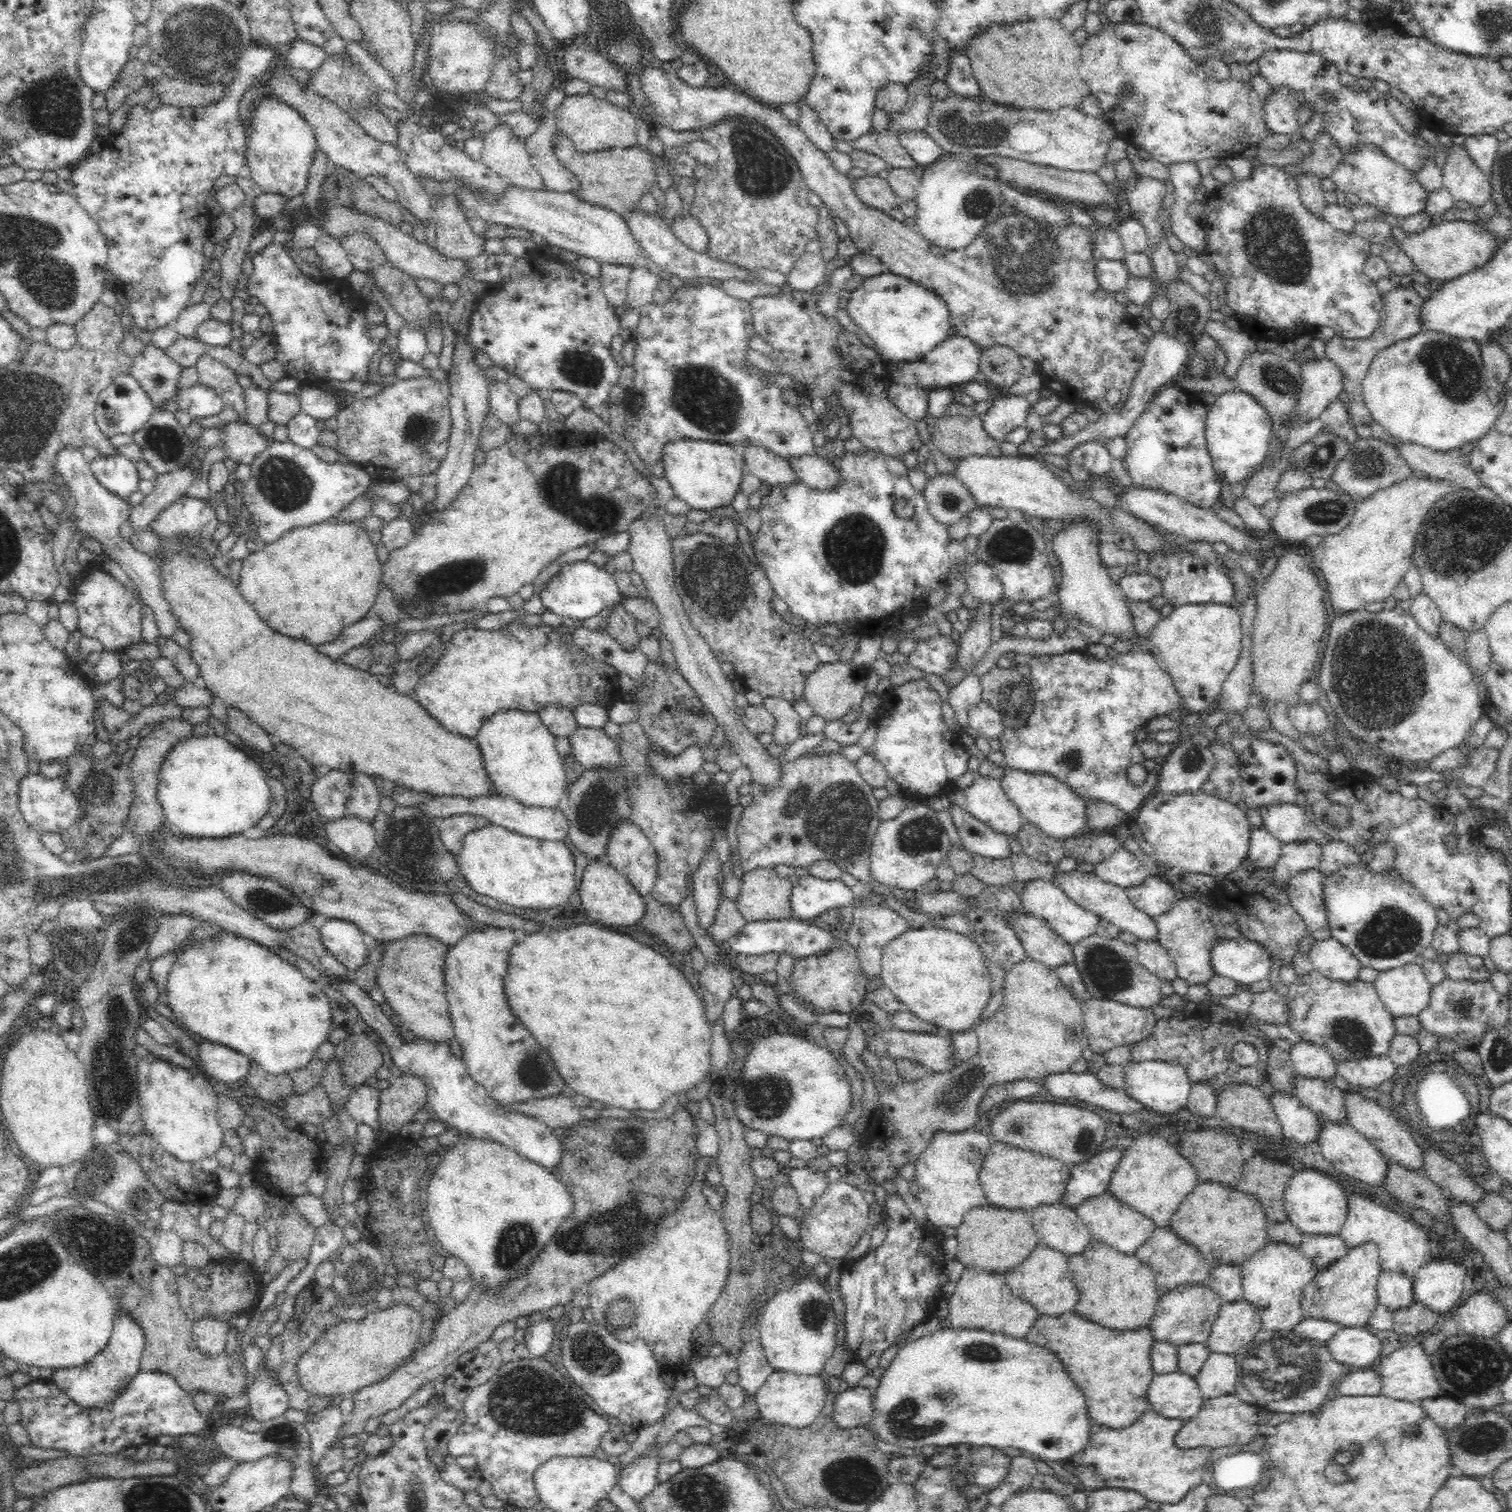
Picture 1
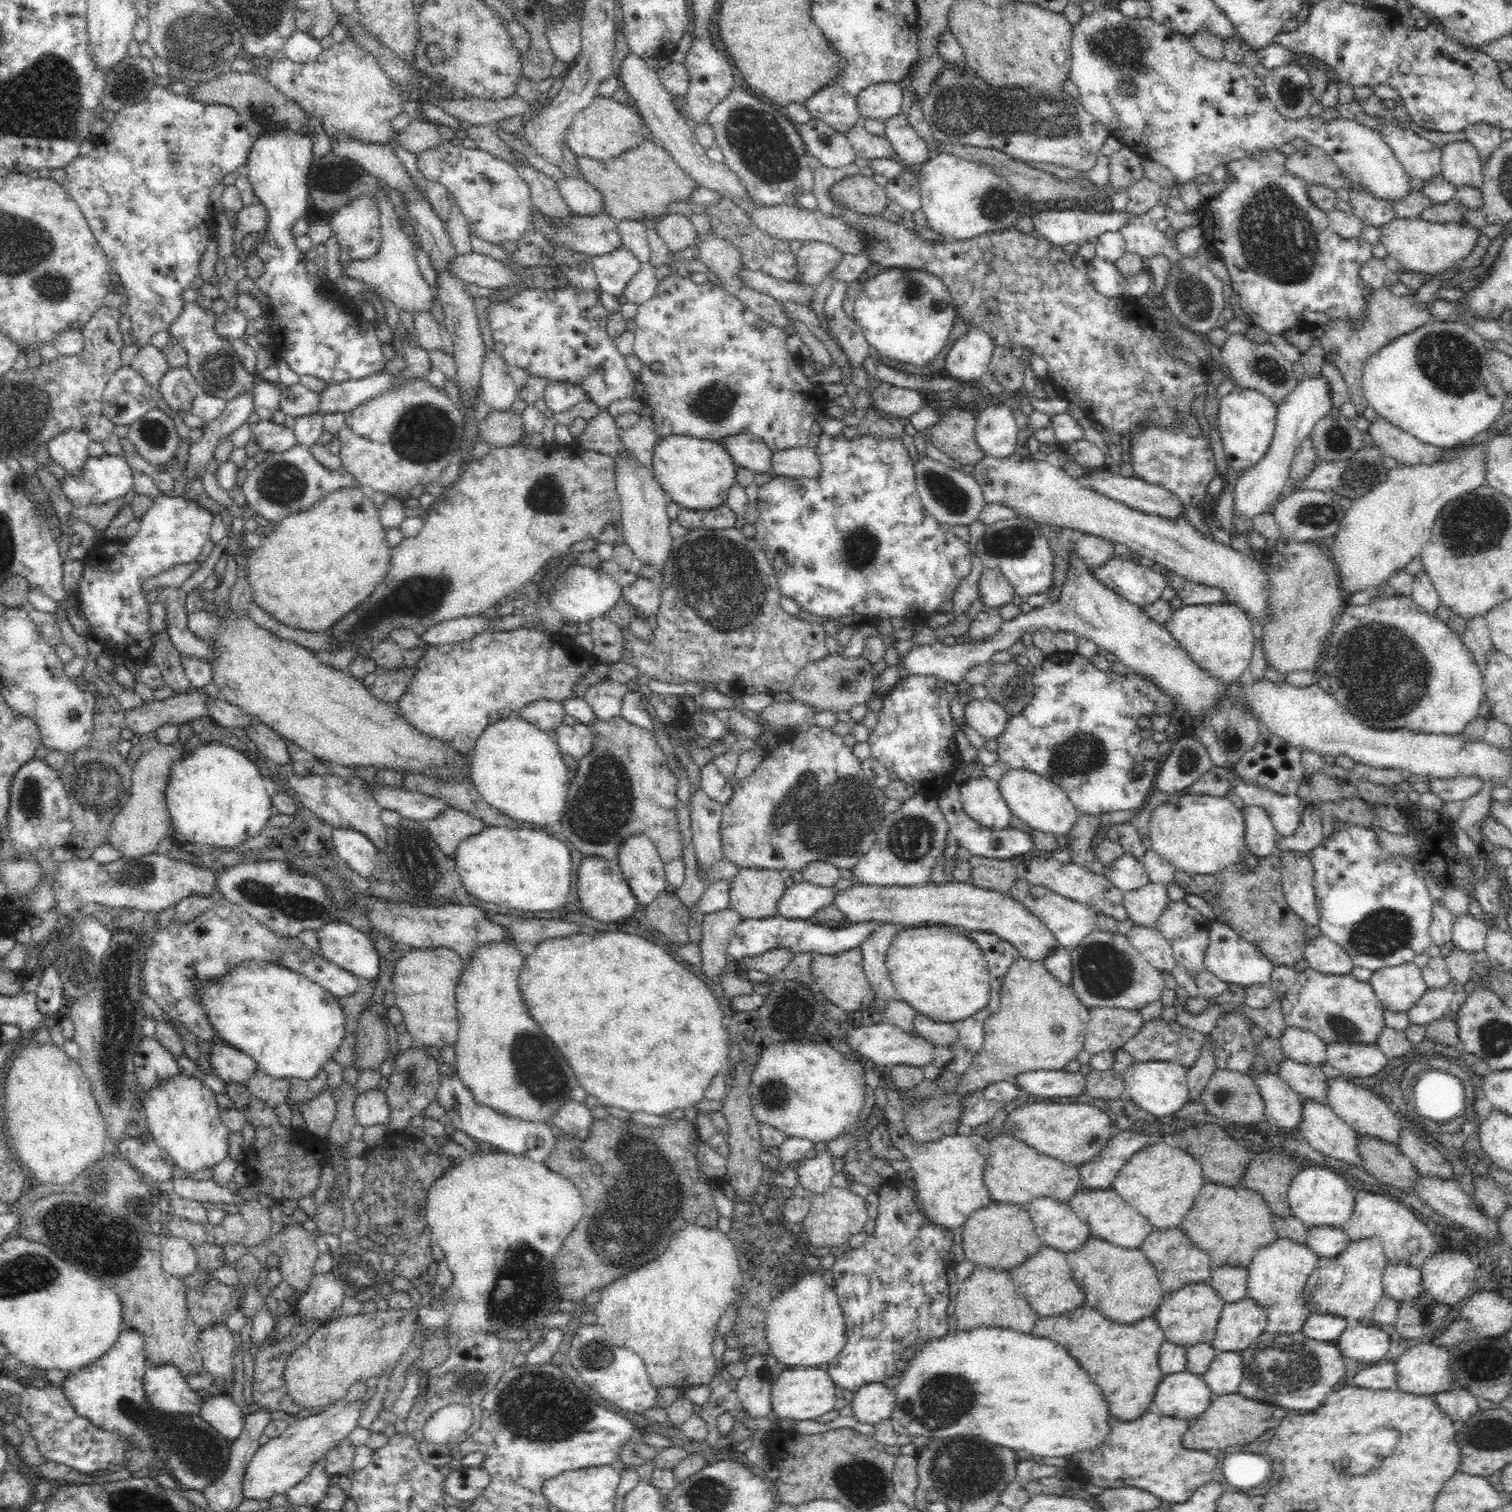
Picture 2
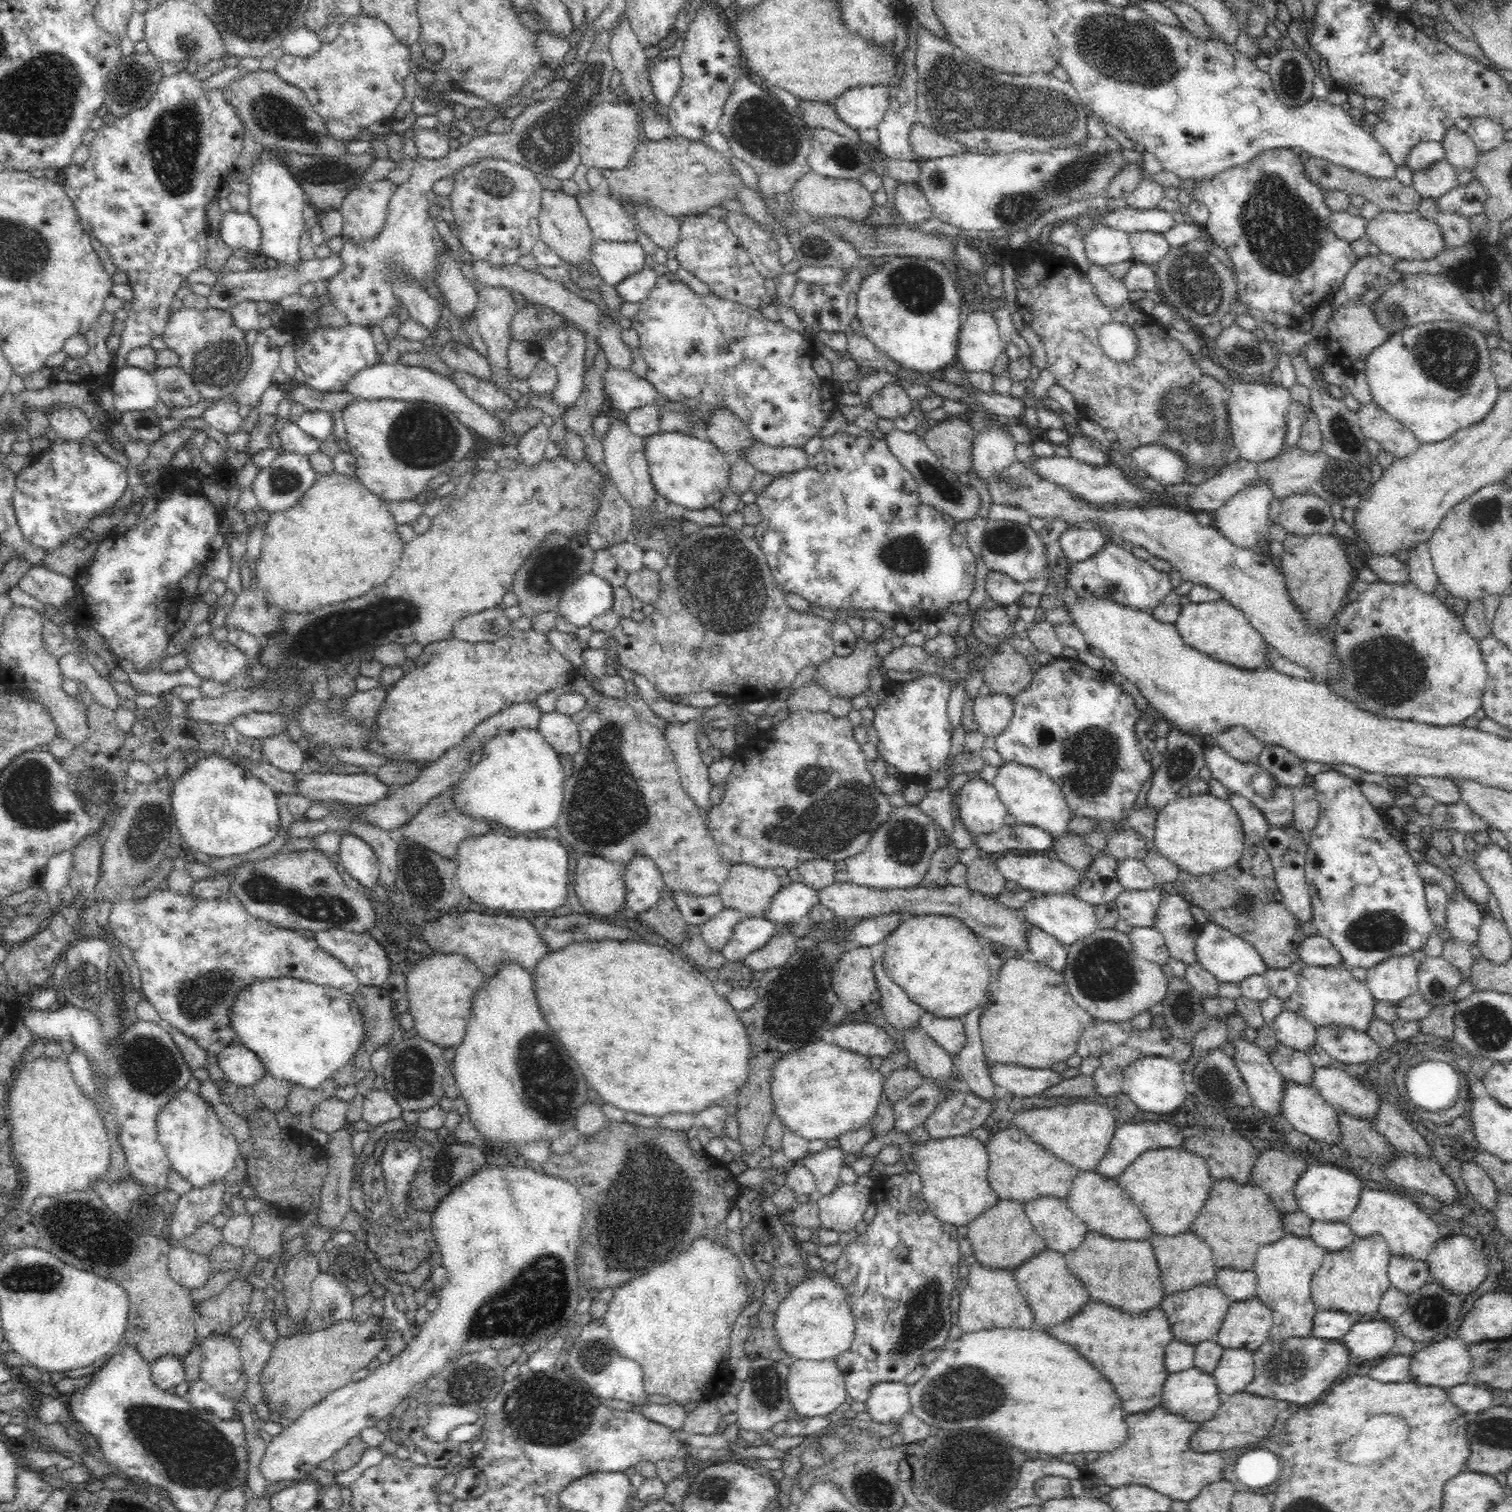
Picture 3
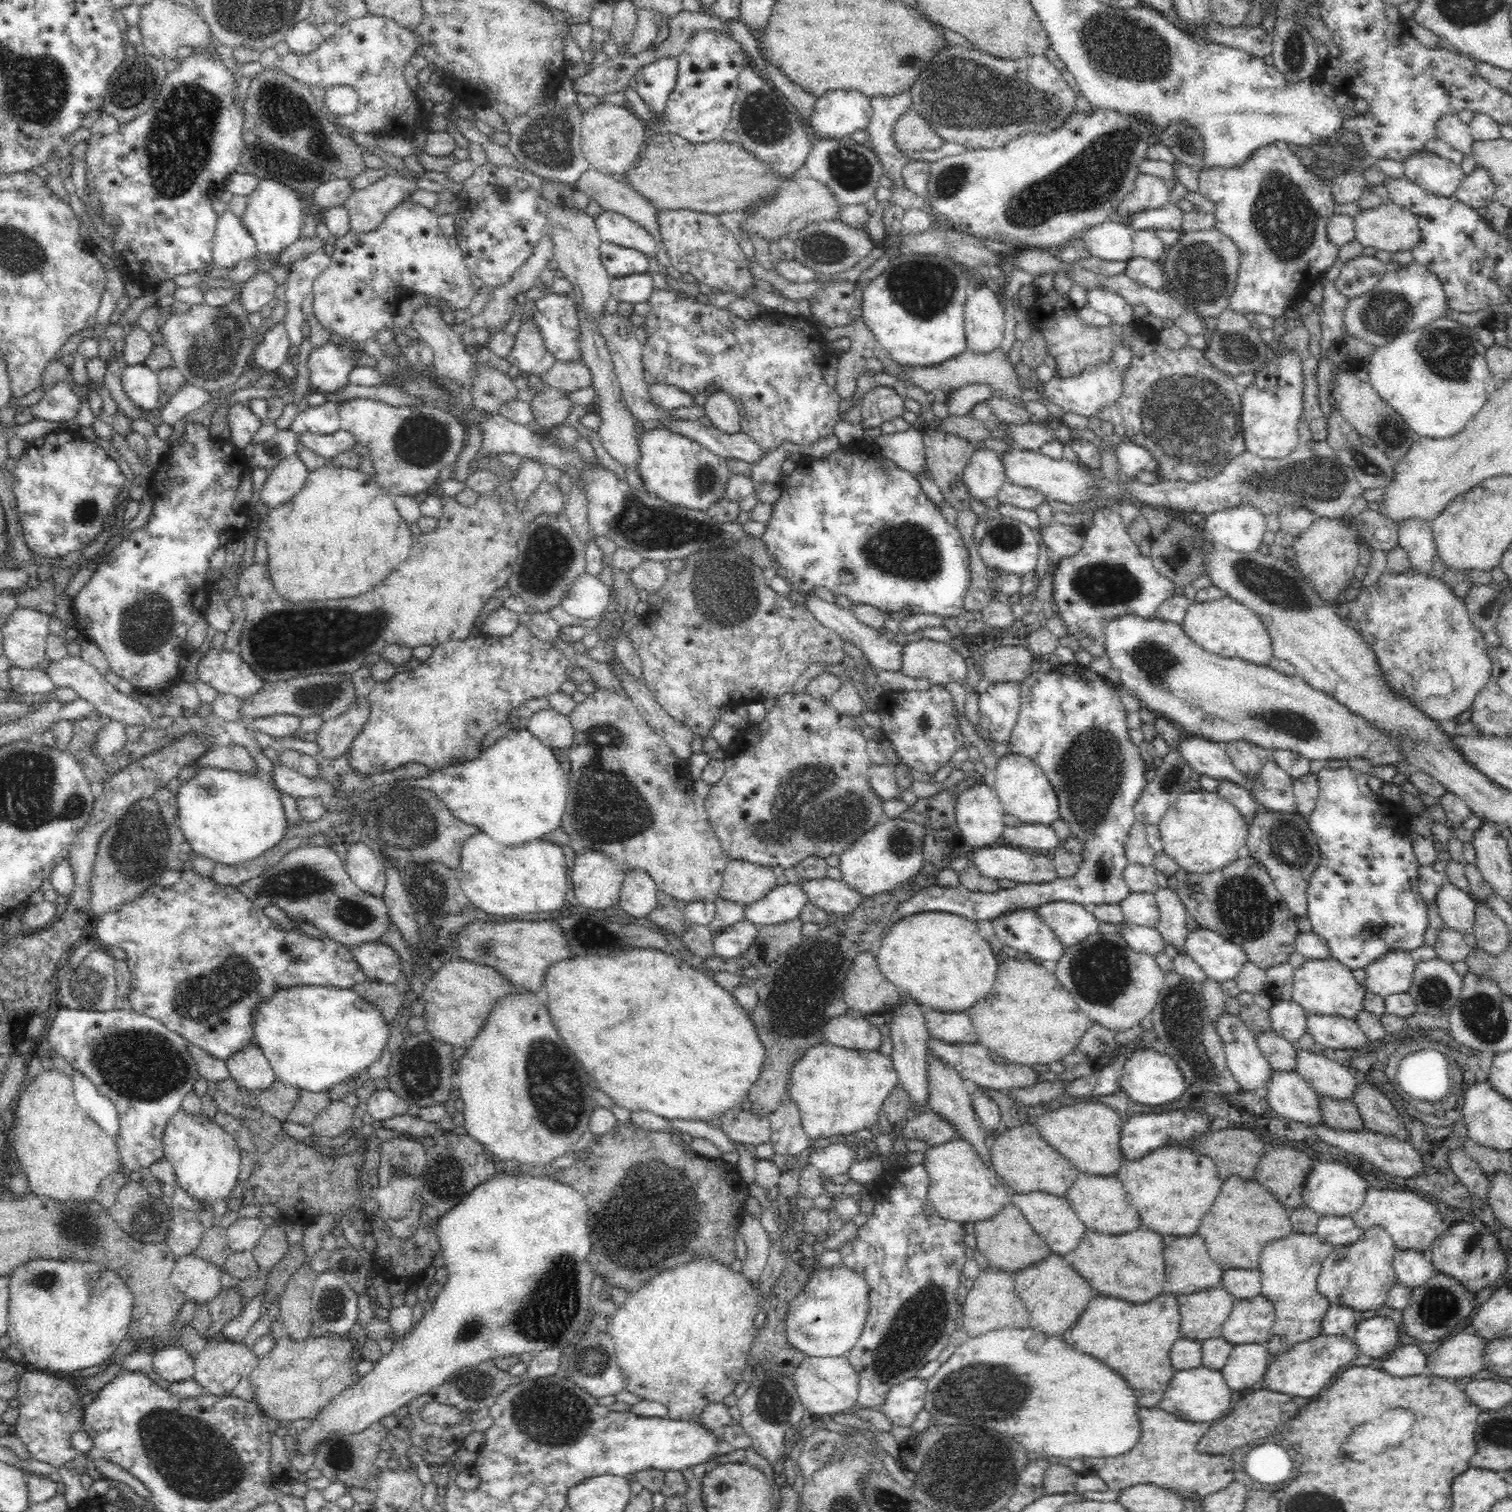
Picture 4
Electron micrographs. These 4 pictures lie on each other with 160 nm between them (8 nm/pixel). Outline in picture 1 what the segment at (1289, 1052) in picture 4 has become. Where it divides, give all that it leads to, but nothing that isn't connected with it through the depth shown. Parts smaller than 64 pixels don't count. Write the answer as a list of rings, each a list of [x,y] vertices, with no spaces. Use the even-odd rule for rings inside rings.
[[[1297,1075],[1294,1081],[1298,1100],[1304,1107],[1317,1114],[1320,1120],[1334,1124],[1349,1124],[1345,1090],[1341,1091],[1331,1082],[1319,1078]]]

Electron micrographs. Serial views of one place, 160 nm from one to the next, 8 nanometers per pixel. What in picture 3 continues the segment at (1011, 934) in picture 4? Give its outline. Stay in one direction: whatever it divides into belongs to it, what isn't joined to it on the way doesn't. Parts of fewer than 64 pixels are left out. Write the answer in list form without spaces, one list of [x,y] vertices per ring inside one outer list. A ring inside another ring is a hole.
[[[1034,926],[1030,932],[1030,958],[1044,963],[1061,975],[1066,968],[1067,946],[1060,944],[1053,936]]]

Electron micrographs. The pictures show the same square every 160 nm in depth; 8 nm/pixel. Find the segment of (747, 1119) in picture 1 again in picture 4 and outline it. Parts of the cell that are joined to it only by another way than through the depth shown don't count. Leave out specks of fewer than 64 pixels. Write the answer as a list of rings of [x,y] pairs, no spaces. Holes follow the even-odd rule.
[[[825,1041],[806,1050],[802,1058],[798,1058],[791,1068],[786,1098],[795,1104],[802,1128],[812,1141],[818,1140],[818,1138],[828,1138],[832,1134],[843,1136],[862,1129],[870,1129],[878,1120],[882,1103],[887,1094],[892,1092],[899,1083],[891,1057],[885,1056],[879,1051],[870,1053],[852,1051]]]

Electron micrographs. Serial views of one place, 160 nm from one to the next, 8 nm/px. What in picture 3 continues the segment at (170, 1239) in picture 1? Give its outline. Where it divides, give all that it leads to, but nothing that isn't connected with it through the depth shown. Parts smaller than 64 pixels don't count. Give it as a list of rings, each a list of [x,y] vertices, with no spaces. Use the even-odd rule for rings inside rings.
[[[180,1243],[169,1248],[167,1267],[172,1280],[189,1290],[204,1286],[213,1273],[206,1255],[187,1249]]]

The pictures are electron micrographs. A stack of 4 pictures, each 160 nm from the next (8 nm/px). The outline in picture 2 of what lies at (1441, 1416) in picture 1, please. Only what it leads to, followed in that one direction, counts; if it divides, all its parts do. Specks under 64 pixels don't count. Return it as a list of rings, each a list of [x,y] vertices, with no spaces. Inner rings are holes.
[[[1452,1388],[1432,1396],[1435,1406],[1457,1426],[1479,1410],[1477,1399],[1463,1388]]]

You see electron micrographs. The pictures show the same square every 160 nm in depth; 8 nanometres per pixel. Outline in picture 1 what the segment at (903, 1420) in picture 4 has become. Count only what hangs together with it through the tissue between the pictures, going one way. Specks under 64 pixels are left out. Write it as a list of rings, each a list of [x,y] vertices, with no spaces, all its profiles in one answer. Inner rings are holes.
[[[861,1385],[848,1387],[842,1393],[836,1392],[833,1401],[831,1422],[842,1429],[856,1429],[859,1426],[864,1426],[869,1421],[871,1415],[871,1391]]]

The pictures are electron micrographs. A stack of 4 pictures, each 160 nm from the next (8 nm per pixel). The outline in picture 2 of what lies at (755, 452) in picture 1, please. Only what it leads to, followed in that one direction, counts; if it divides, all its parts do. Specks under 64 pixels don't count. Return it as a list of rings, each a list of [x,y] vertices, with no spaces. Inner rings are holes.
[[[742,433],[722,440],[737,466],[747,468],[756,474],[773,474],[772,451],[770,447],[753,434]]]

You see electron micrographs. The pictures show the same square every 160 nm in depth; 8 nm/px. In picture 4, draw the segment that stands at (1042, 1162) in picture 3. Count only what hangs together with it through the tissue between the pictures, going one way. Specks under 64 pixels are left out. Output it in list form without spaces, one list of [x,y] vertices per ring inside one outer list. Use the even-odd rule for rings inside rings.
[[[1029,1123],[1006,1129],[1002,1134],[995,1135],[991,1144],[991,1168],[1006,1186],[1010,1193],[1030,1194],[1045,1192],[1064,1197],[1067,1190],[1074,1184],[1079,1170],[1052,1147],[1036,1132]]]

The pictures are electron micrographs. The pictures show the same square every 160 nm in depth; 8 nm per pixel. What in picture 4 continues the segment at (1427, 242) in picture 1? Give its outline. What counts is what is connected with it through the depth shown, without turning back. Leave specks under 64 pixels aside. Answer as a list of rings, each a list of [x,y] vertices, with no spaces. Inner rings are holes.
[[[1391,201],[1384,202],[1376,209],[1359,209],[1354,216],[1354,230],[1356,231],[1355,239],[1364,247],[1371,246],[1386,252],[1410,252],[1416,244],[1422,242],[1422,229],[1416,215]]]

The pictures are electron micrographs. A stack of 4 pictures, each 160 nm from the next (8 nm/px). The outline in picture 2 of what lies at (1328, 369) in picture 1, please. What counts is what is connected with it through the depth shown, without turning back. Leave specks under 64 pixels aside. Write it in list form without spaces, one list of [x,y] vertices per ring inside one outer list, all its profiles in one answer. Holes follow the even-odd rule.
[[[1321,372],[1316,375],[1305,374],[1292,390],[1292,394],[1288,394],[1282,405],[1277,407],[1275,427],[1268,450],[1256,464],[1238,474],[1233,492],[1235,514],[1250,520],[1251,516],[1266,512],[1279,500],[1287,484],[1296,448],[1309,436],[1314,425],[1333,409],[1330,388],[1332,383]]]

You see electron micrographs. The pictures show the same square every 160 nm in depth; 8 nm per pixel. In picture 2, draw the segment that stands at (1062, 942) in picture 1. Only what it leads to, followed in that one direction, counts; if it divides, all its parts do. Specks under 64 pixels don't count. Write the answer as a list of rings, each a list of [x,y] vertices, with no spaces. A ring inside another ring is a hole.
[[[960,881],[946,883],[928,882],[916,886],[878,886],[853,882],[846,890],[838,890],[834,898],[836,908],[840,909],[851,924],[862,921],[892,921],[904,927],[938,924],[960,930],[992,931],[1001,939],[1008,940],[1020,953],[1020,956],[1042,963],[1061,944],[1054,933],[1032,914],[1024,903],[1016,901],[1009,893],[986,890]]]

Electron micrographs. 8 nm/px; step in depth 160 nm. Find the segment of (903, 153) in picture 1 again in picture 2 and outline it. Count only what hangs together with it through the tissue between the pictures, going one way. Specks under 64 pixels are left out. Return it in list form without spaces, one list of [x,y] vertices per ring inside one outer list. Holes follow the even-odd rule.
[[[862,124],[857,125],[850,133],[846,134],[848,143],[852,145],[856,156],[867,159],[888,158],[898,160],[898,153],[892,140],[883,133],[876,136],[867,132]]]

